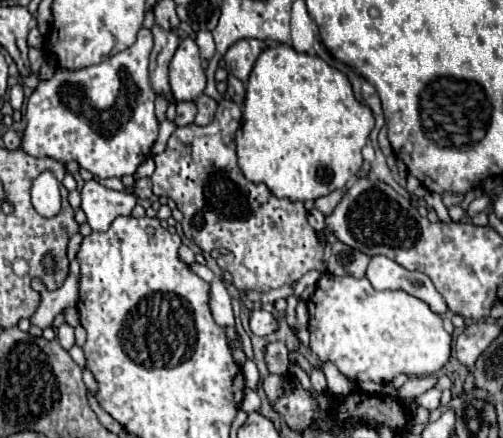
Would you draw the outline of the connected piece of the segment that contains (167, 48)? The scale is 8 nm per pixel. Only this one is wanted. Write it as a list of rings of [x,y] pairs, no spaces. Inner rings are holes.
[[[160,25],[152,27],[152,35],[154,35],[154,49],[150,55],[150,83],[156,93],[164,93],[168,101],[174,101],[168,87],[168,63],[180,45],[180,35],[178,29],[166,31]]]

